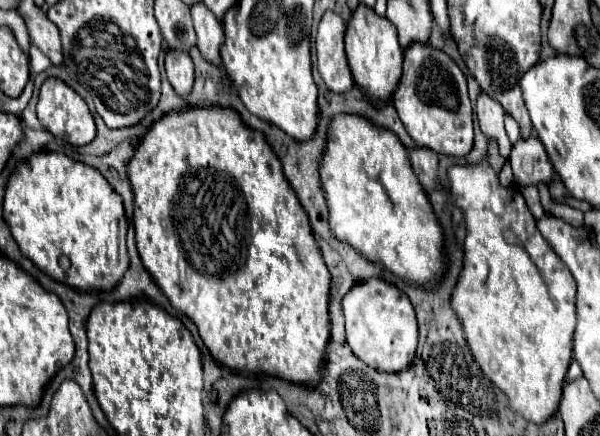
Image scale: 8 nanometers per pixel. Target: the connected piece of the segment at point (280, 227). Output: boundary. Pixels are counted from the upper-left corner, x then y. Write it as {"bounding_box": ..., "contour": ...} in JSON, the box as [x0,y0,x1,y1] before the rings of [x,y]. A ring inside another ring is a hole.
{"bounding_box":[127,107,331,387],"contour":[[[191,107],[189,111],[177,111],[173,115],[163,117],[157,121],[151,131],[139,143],[133,159],[127,165],[129,181],[135,193],[135,241],[141,255],[141,261],[153,281],[161,287],[167,295],[171,305],[183,311],[199,329],[199,335],[205,347],[211,351],[215,361],[227,369],[235,371],[251,371],[251,373],[265,373],[271,377],[285,379],[289,383],[299,383],[303,387],[317,387],[323,379],[323,361],[325,361],[325,347],[331,335],[329,325],[329,285],[331,275],[321,257],[319,245],[311,233],[311,225],[307,219],[307,211],[301,207],[295,191],[289,187],[279,159],[273,155],[273,149],[265,143],[265,137],[259,131],[251,131],[233,115],[233,111],[217,111],[217,107]]]}

